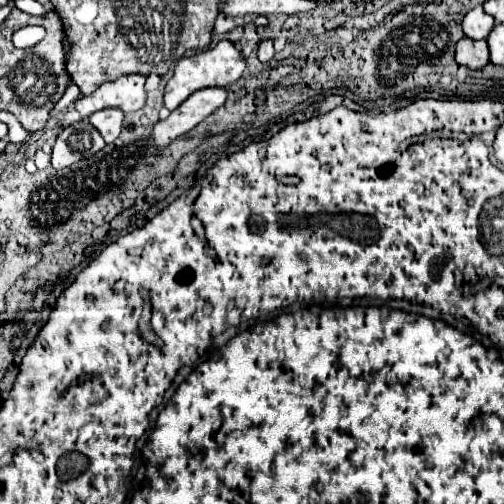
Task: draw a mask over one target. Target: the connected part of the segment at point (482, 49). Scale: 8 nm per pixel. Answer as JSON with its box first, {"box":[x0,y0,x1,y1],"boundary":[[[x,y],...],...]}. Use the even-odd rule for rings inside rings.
{"box":[455,38,489,70],"boundary":[[[461,38],[457,42],[457,50],[455,50],[455,62],[459,66],[467,66],[471,70],[479,70],[485,64],[489,64],[489,50],[487,50],[487,42],[485,40],[469,40],[469,38]]]}

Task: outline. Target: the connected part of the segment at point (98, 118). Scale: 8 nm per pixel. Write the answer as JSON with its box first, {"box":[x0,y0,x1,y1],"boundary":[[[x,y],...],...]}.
{"box":[89,108,123,144],"boundary":[[[107,108],[107,110],[99,110],[93,114],[93,118],[89,118],[89,122],[99,130],[99,134],[103,136],[103,140],[107,144],[115,142],[115,138],[121,132],[121,122],[123,122],[123,112],[117,108]]]}

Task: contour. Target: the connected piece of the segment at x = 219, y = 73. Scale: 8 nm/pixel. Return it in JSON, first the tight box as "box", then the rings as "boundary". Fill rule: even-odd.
{"box":[165,40,245,110],"boundary":[[[229,40],[219,42],[211,50],[193,54],[189,58],[181,58],[175,66],[173,78],[165,86],[165,108],[175,110],[181,102],[185,102],[193,92],[197,92],[201,88],[213,88],[213,86],[227,88],[227,86],[231,86],[233,82],[237,82],[241,78],[243,70],[245,70],[245,60]]]}

